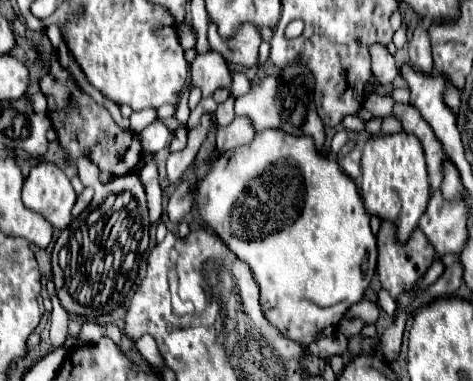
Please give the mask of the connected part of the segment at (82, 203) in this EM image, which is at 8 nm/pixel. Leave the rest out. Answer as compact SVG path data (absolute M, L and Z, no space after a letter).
M85 188L85 190L77 196L77 202L75 202L75 206L73 206L73 216L81 214L81 212L89 206L91 198L93 198L93 188Z

